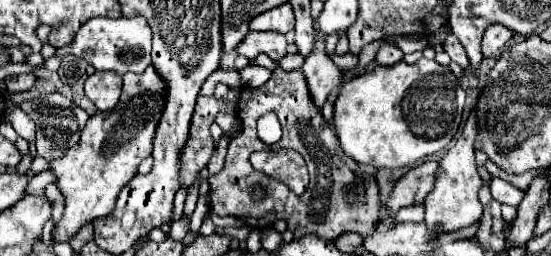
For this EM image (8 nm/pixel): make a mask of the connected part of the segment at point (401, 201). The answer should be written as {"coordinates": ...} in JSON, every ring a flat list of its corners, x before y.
{"coordinates":[[423,161,417,167,413,167,411,171,407,171,397,181,397,185,387,201,387,209,381,207,381,217,387,217,387,215,391,215,397,209,407,207,407,205,423,203,423,199,427,197,427,193,433,187,437,165,439,165,437,161]]}

